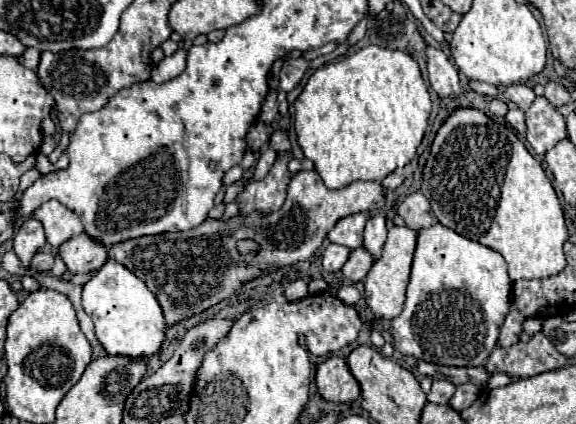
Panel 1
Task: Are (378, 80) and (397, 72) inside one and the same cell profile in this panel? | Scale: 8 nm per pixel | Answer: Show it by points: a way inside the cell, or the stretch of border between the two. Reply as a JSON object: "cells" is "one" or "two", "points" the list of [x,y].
{"cells":"one","points":[[381,78]]}

